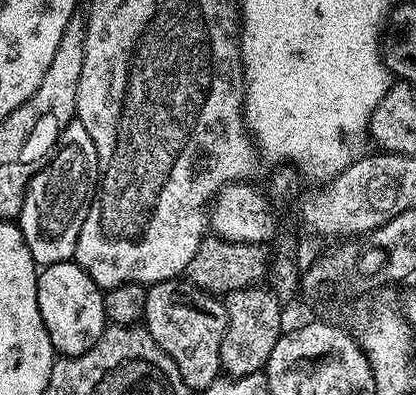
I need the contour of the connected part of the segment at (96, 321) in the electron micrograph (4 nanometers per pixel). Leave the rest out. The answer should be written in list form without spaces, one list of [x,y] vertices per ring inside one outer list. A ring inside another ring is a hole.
[[[74,261],[54,263],[38,272],[37,305],[41,309],[41,321],[45,321],[49,341],[63,357],[93,349],[107,323],[103,291]]]

